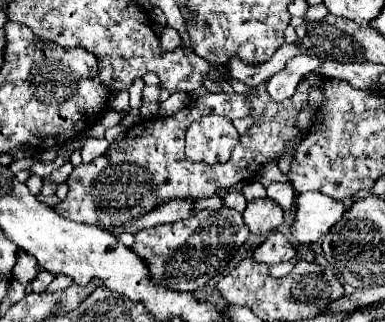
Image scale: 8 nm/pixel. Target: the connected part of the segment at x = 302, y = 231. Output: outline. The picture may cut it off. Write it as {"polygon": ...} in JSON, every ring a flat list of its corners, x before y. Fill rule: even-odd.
{"polygon":[[302,193,298,197,296,221,292,227,292,237,298,243,316,243,322,239,332,225,336,225,348,205,344,201,336,201,322,193]]}

